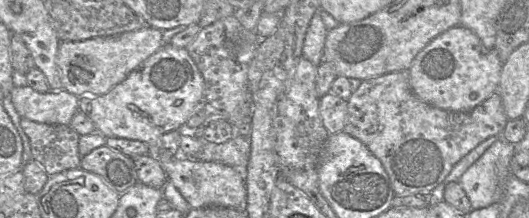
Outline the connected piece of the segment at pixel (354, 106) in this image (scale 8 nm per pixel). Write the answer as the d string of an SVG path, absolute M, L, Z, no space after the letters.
M398 71L361 82L348 100L343 131L361 141L380 160L390 178L395 196L407 196L431 192L471 150L491 136L502 135L508 120L498 91L470 111L449 111L419 99L412 91L408 71Z

